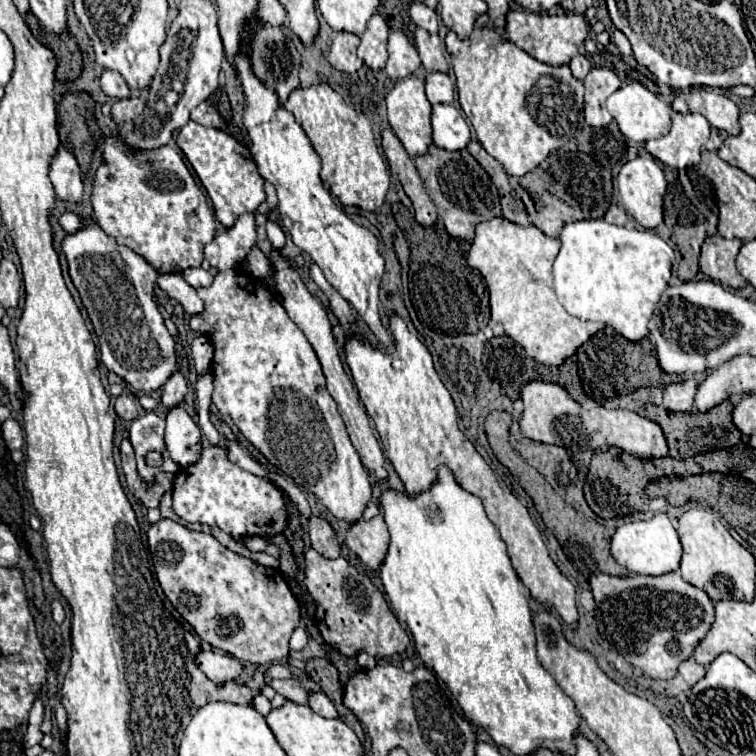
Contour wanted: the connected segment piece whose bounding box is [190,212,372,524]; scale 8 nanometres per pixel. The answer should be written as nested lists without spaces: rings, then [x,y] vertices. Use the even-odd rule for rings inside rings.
[[[242,214],[234,228],[228,228],[224,234],[216,236],[212,244],[204,248],[204,256],[210,260],[218,274],[210,288],[200,288],[198,296],[204,300],[206,308],[202,314],[190,318],[190,328],[210,336],[214,346],[212,358],[212,376],[214,376],[214,394],[212,402],[222,414],[228,414],[248,442],[258,448],[270,464],[280,472],[288,474],[298,486],[304,486],[320,498],[320,502],[346,524],[356,524],[362,520],[362,514],[372,500],[372,486],[366,470],[362,468],[360,456],[346,436],[346,426],[338,416],[332,396],[326,392],[326,380],[320,368],[320,362],[300,332],[300,328],[288,318],[284,306],[260,284],[252,282],[248,276],[242,276],[240,266],[256,244],[256,214]]]

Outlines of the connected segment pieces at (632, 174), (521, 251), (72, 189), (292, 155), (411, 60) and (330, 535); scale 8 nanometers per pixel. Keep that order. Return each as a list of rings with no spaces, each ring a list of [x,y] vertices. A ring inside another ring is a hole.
[[[638,156],[630,162],[626,162],[618,174],[618,190],[622,204],[626,212],[644,228],[656,228],[663,222],[663,199],[666,194],[666,178],[662,168],[656,164],[654,158],[648,156]]]
[[[504,216],[484,220],[476,226],[476,238],[468,252],[468,266],[480,270],[490,292],[492,320],[504,326],[506,336],[516,340],[528,356],[546,364],[560,366],[586,340],[608,324],[570,316],[556,298],[552,262],[560,240],[546,236],[536,226],[518,226]]]
[[[58,148],[58,154],[54,156],[50,166],[50,180],[60,200],[70,204],[82,202],[82,194],[84,194],[82,172],[76,164],[74,154],[70,154],[66,148]]]
[[[242,50],[242,54],[238,56],[236,68],[246,96],[244,126],[252,140],[250,152],[262,178],[270,180],[276,186],[282,226],[288,228],[294,244],[304,250],[314,260],[314,264],[320,266],[326,280],[358,312],[358,316],[376,334],[378,342],[386,350],[390,350],[394,340],[382,326],[380,318],[380,284],[386,272],[386,262],[380,254],[376,236],[368,228],[358,226],[350,218],[346,218],[342,208],[334,204],[332,194],[322,186],[322,180],[318,176],[320,158],[314,152],[308,136],[294,120],[294,116],[278,104],[276,94],[264,88],[264,84],[252,74],[246,50]]]
[[[392,30],[388,38],[388,62],[386,74],[392,80],[400,80],[410,76],[420,66],[420,56],[414,44],[406,38],[404,32]]]
[[[312,516],[308,520],[308,534],[310,534],[310,544],[316,552],[320,552],[324,558],[338,558],[340,556],[340,542],[334,534],[334,530],[326,520],[320,520]]]

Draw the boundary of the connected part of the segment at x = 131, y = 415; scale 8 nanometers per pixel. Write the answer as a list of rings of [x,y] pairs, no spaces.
[[[121,394],[116,398],[116,414],[122,418],[122,420],[134,420],[138,416],[138,408],[134,404],[134,400],[138,398],[132,394]]]

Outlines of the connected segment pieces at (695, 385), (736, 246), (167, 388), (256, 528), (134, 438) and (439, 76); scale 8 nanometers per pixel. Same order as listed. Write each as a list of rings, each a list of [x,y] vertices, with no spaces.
[[[688,378],[680,384],[670,384],[664,388],[664,406],[672,412],[690,412],[694,408],[694,396],[700,388],[700,382]]]
[[[708,236],[702,244],[700,256],[700,270],[712,278],[714,282],[722,284],[724,288],[744,288],[746,280],[736,270],[736,254],[740,250],[740,240],[726,240],[722,236]]]
[[[176,372],[162,388],[162,404],[166,410],[172,410],[176,406],[182,406],[184,396],[186,396],[186,378],[180,372]]]
[[[206,446],[198,462],[180,468],[174,478],[174,512],[186,522],[218,526],[234,540],[242,536],[274,536],[288,526],[288,504],[280,488],[270,480],[258,478],[228,460],[220,446]]]
[[[146,412],[144,416],[136,418],[130,426],[130,442],[134,446],[134,452],[136,452],[136,460],[138,460],[138,474],[150,482],[154,480],[154,476],[158,472],[162,472],[162,466],[158,468],[152,468],[146,464],[146,454],[148,452],[160,452],[162,458],[166,460],[168,452],[166,452],[166,446],[164,446],[164,418],[160,418],[158,414],[154,412]]]
[[[430,72],[426,76],[426,96],[432,104],[438,104],[438,102],[450,104],[454,98],[454,84],[448,78],[448,74]]]

